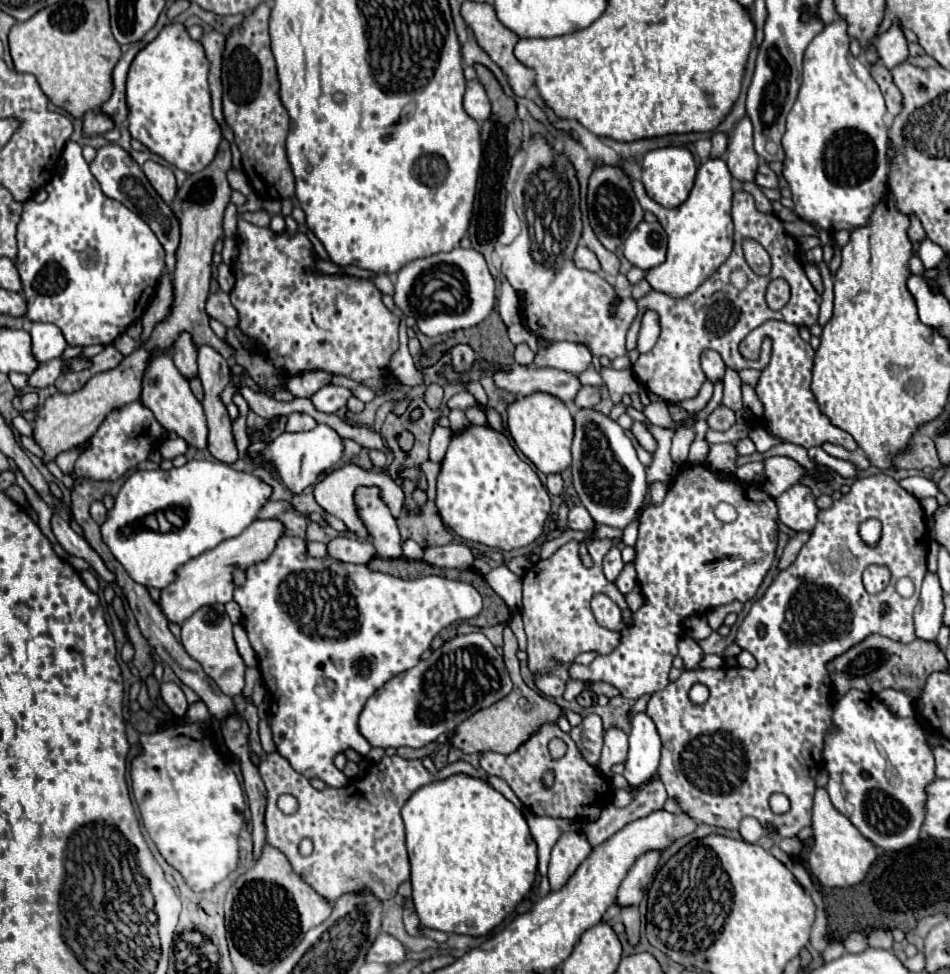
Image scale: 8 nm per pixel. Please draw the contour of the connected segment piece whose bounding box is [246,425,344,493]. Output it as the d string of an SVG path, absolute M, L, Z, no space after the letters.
M316 425L314 429L300 431L300 433L284 431L282 435L274 437L272 441L266 441L264 431L256 429L250 433L250 445L246 449L248 457L256 465L262 465L262 463L272 465L274 471L282 477L282 481L294 493L300 493L300 491L304 491L304 487L316 483L318 475L322 475L326 469L330 469L334 463L340 461L342 451L344 451L344 445L342 445L340 435L334 429L330 429L328 425Z

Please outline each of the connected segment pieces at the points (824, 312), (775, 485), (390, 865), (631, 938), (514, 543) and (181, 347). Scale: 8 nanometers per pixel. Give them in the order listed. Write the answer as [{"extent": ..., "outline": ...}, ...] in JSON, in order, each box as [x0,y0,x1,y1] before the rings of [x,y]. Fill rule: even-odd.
[{"extent":[818,263,832,327],"outline":[[[820,263],[818,267],[820,267],[822,279],[824,279],[824,293],[822,293],[822,305],[820,305],[818,325],[824,327],[830,321],[830,317],[832,317],[832,277],[830,277],[830,271],[828,271],[826,263]]]},{"extent":[762,457,810,499],"outline":[[[770,457],[764,461],[764,477],[762,487],[776,499],[780,493],[784,493],[794,483],[802,481],[810,473],[796,461],[788,457]]]},{"extent":[258,753,434,901],"outline":[[[268,753],[258,765],[258,771],[268,789],[264,819],[268,845],[280,849],[292,861],[296,873],[300,873],[304,881],[308,881],[308,885],[312,885],[322,897],[336,901],[340,893],[370,887],[376,897],[386,901],[396,895],[400,883],[410,879],[400,811],[412,791],[434,781],[434,777],[424,769],[422,761],[386,755],[380,763],[374,763],[364,777],[352,779],[348,787],[326,787],[324,791],[314,789],[310,781],[300,777],[300,773],[296,773],[278,753]],[[282,793],[290,793],[298,799],[296,813],[284,815],[278,809],[276,797]],[[304,837],[310,837],[314,843],[312,855],[308,857],[300,855],[298,851]]]},{"extent":[622,907,640,945],"outline":[[[638,907],[622,909],[622,923],[626,927],[628,943],[638,945],[638,939],[640,939],[640,913],[638,913]]]},{"extent":[438,425,550,551],"outline":[[[470,425],[452,435],[438,481],[438,511],[464,541],[512,551],[534,543],[550,513],[550,497],[536,471],[524,463],[510,441],[490,425]]]},{"extent":[172,333,198,379],"outline":[[[182,333],[174,345],[174,353],[172,359],[176,363],[176,367],[180,369],[180,373],[186,379],[196,377],[198,373],[198,365],[196,365],[196,347],[192,343],[192,337],[188,333]]]}]

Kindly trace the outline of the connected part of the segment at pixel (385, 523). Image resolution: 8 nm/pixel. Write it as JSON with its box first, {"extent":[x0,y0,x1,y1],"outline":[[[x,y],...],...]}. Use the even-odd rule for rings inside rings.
{"extent":[354,487,402,559],"outline":[[[358,487],[354,493],[358,517],[368,529],[368,537],[376,547],[376,555],[382,559],[398,559],[402,555],[402,541],[396,527],[396,519],[380,497],[378,487]]]}

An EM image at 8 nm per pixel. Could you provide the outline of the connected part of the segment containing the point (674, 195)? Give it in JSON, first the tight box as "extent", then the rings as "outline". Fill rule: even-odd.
{"extent":[642,147,696,207],"outline":[[[662,147],[648,151],[642,157],[642,183],[646,187],[646,193],[658,201],[664,207],[676,207],[682,205],[694,185],[696,177],[696,163],[692,153],[686,147]]]}

